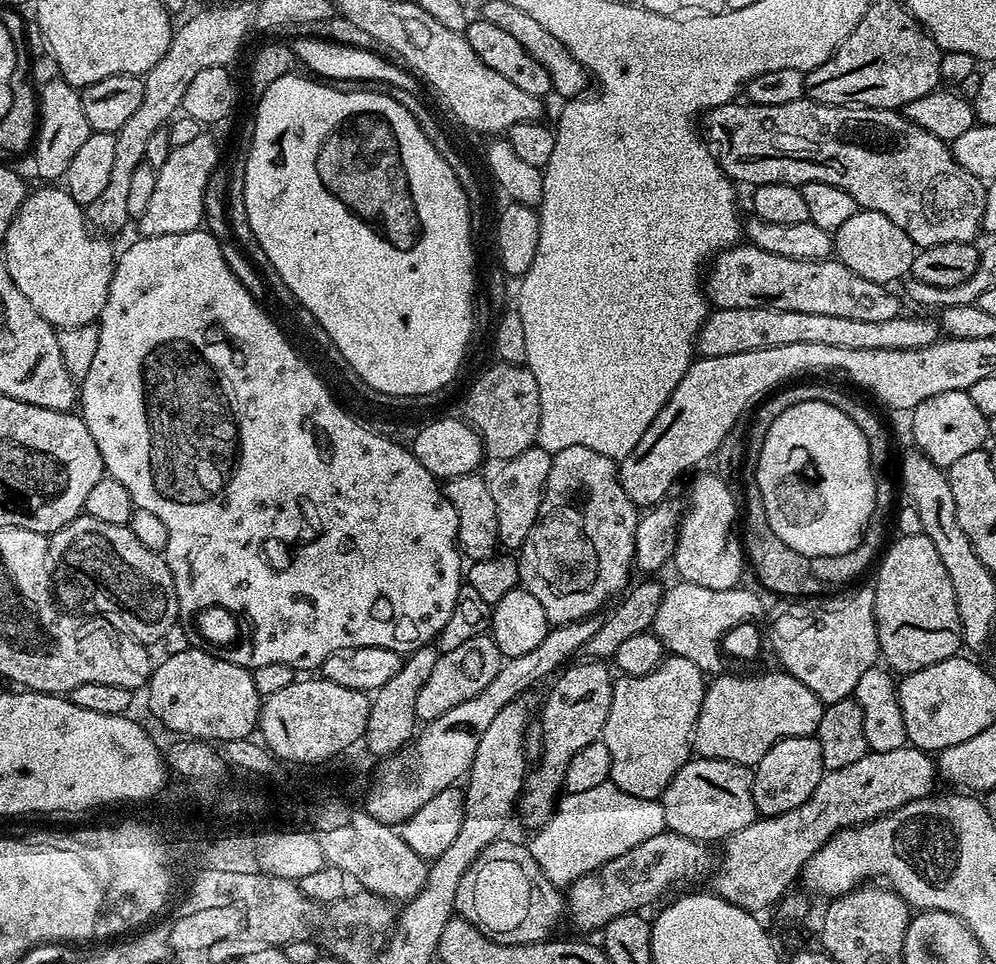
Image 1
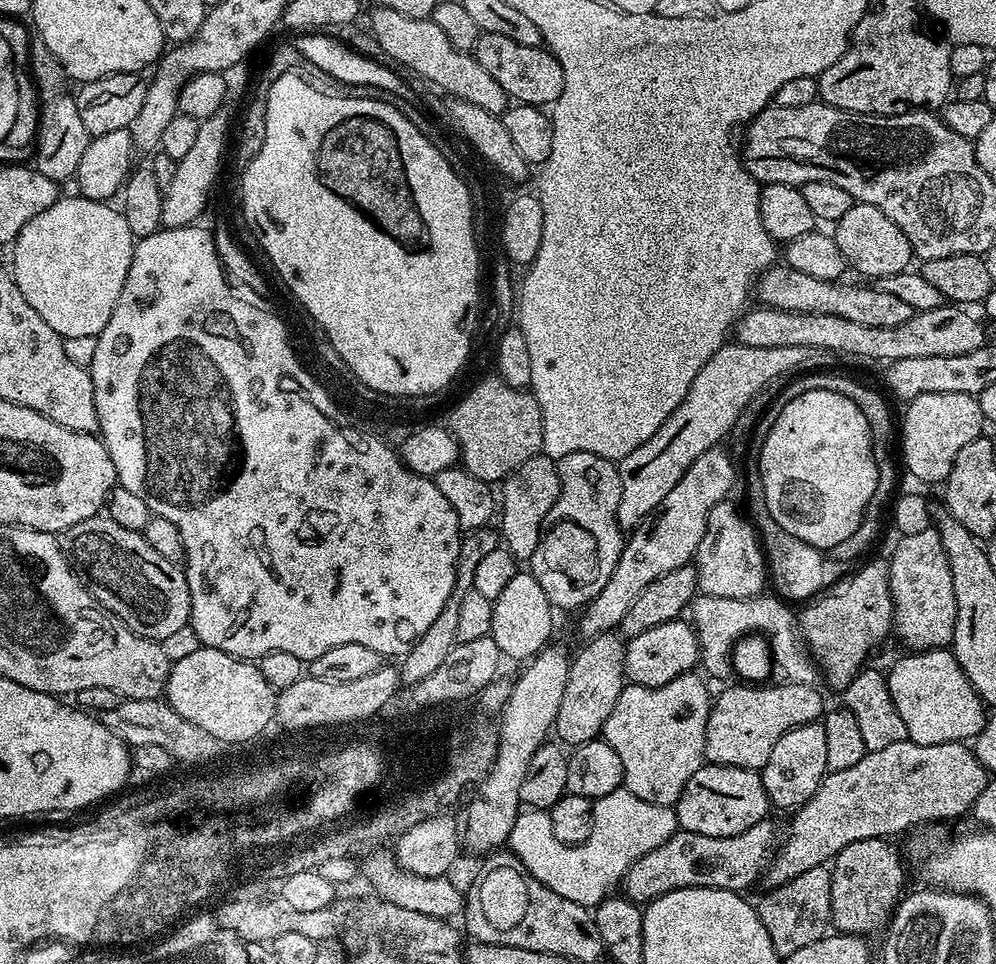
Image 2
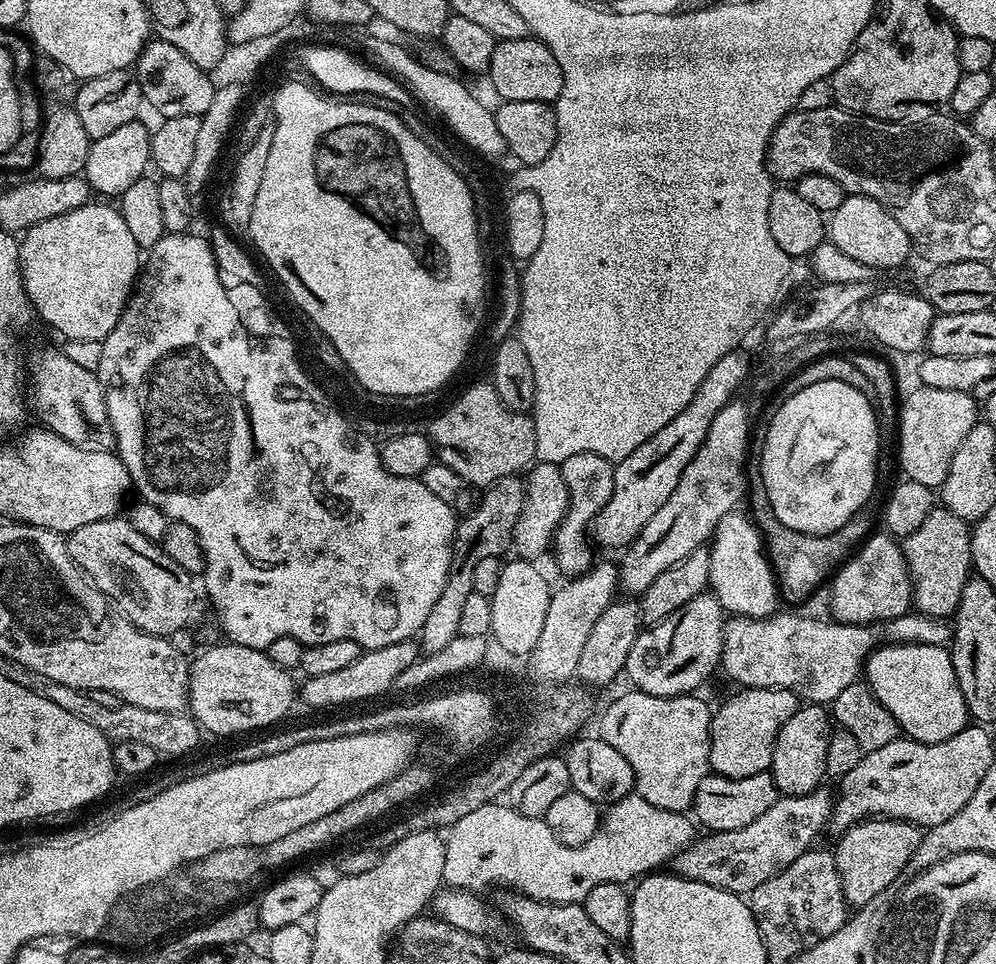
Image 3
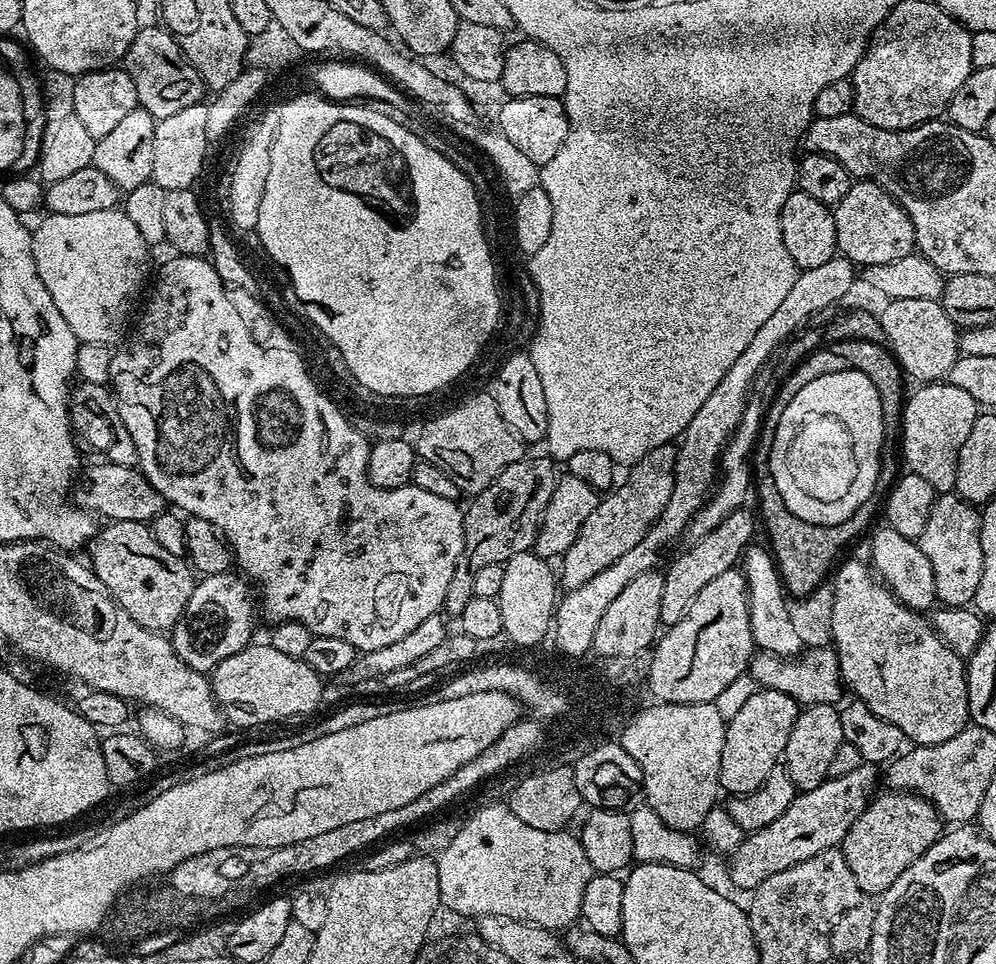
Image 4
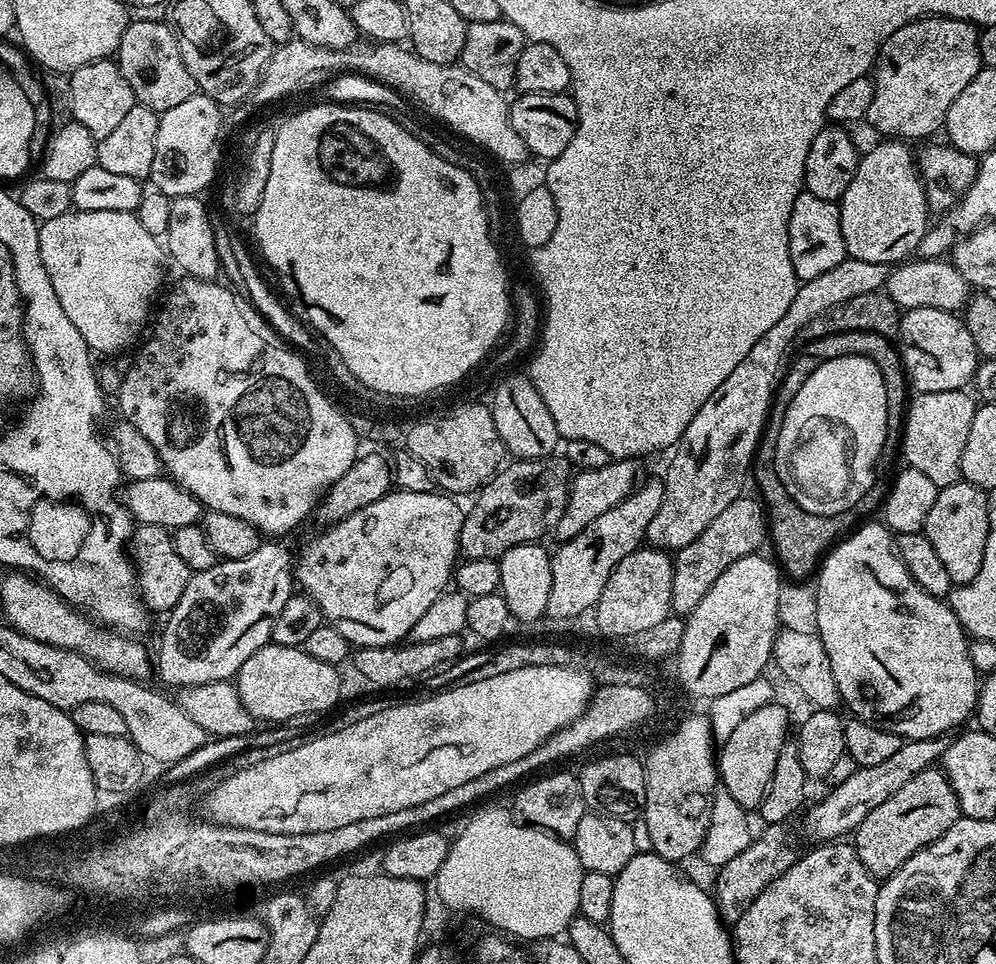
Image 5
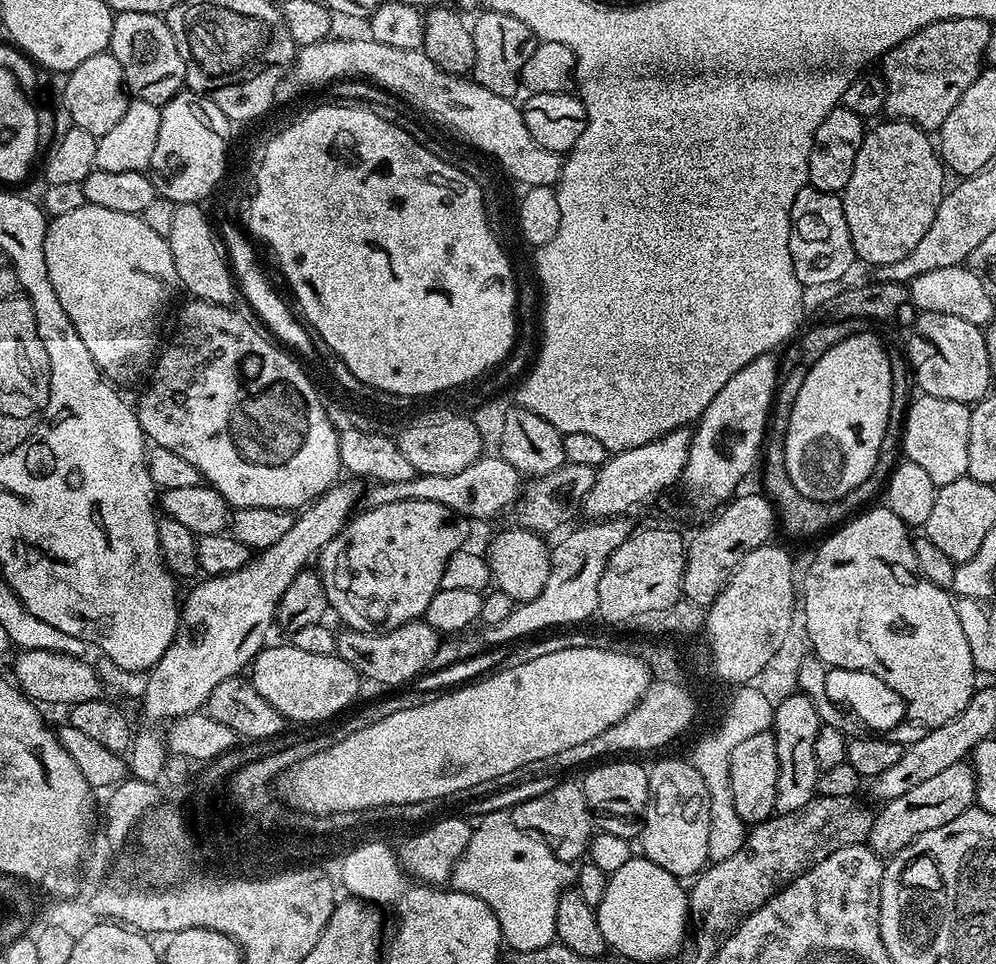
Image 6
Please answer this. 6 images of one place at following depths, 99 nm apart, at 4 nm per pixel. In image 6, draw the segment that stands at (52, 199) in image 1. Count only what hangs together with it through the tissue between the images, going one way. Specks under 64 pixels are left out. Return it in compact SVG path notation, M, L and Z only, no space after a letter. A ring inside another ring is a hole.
M86 202L78 210L51 217L44 239L44 257L50 286L54 286L62 310L66 310L74 330L78 330L78 338L82 338L86 350L90 350L90 358L94 358L96 367L117 385L132 384L140 375L143 377L158 352L156 335L160 328L156 319L171 302L176 288L178 292L181 287L167 239L154 234L140 216L106 210Z

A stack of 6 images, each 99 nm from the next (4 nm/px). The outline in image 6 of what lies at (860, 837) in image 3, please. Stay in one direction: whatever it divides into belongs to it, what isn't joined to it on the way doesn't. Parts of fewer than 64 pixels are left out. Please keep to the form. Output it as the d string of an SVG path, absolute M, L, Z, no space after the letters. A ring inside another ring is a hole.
M967 763L946 766L939 774L920 782L907 794L881 805L882 810L875 813L869 847L882 856L892 856L904 849L910 842L925 836L930 830L938 829L958 818L967 808L976 804L976 775Z

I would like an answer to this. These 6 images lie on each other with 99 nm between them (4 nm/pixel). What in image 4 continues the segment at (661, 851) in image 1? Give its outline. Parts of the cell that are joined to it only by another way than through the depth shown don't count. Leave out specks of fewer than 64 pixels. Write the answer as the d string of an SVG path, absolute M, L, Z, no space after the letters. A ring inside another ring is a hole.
M863 763L858 770L850 770L850 774L833 776L824 780L822 786L799 793L780 818L774 818L770 826L747 833L731 851L726 860L730 878L738 888L756 889L770 878L770 874L790 870L790 866L798 866L798 862L806 862L806 858L814 858L814 854L822 854L822 850L840 846L850 826L864 812L877 791L876 772L877 765Z

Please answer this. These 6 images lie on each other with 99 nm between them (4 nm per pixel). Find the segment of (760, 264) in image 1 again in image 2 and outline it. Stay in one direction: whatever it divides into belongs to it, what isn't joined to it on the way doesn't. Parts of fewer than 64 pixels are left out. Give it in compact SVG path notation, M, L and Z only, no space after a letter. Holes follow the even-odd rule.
M773 266L761 273L754 284L754 292L760 295L759 303L769 308L790 312L821 312L850 319L864 326L896 327L906 323L914 311L893 294L884 293L877 286L863 288L860 284L844 284L834 280L810 278L787 266Z

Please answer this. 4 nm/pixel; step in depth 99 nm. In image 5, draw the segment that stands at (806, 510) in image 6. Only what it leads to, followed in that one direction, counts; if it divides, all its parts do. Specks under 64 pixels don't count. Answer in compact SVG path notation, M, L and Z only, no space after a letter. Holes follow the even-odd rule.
M761 436L760 444L756 447L756 459L752 462L750 472L754 480L756 476L756 488L760 491L758 496L768 518L770 544L772 540L772 548L776 551L774 553L775 559L778 561L779 567L787 575L789 572L793 576L789 577L796 582L803 581L808 578L806 577L808 575L811 577L819 569L829 549L837 543L838 538L851 533L861 521L871 517L868 515L875 508L877 511L883 505L886 495L885 485L882 486L883 483L877 482L872 485L870 490L866 490L866 494L853 508L846 512L823 516L802 510L802 506L798 506L798 502L794 502L794 498L790 498L786 486L782 486L782 482L778 478L776 473L776 439L772 436Z

